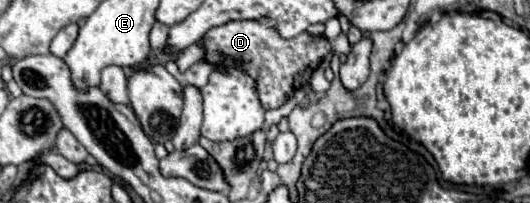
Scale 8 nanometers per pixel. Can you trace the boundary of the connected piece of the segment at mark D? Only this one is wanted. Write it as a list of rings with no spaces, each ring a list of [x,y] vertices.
[[[239,20],[211,28],[203,36],[205,60],[213,64],[229,64],[241,68],[257,84],[257,94],[265,110],[283,106],[303,84],[309,82],[321,60],[331,52],[325,36],[311,36],[307,32],[283,40],[275,30],[273,20]]]

